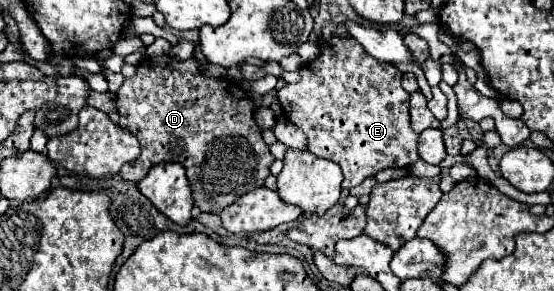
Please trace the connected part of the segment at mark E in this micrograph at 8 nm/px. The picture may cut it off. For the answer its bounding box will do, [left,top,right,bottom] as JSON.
[278,24,418,190]

